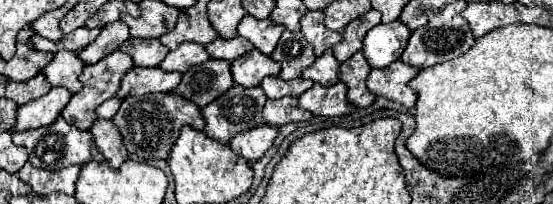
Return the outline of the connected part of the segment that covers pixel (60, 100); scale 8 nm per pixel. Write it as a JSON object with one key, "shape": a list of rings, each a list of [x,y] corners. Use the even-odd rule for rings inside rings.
{"shape":[[[52,87],[46,95],[34,99],[32,103],[18,107],[18,123],[16,131],[30,131],[36,127],[52,125],[60,111],[70,101],[70,91],[64,87]]]}

